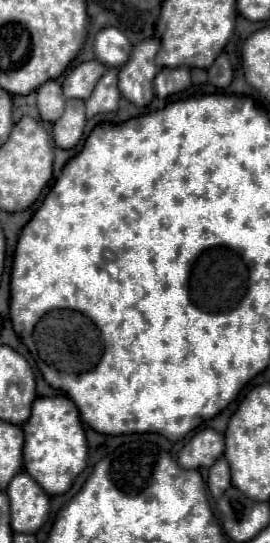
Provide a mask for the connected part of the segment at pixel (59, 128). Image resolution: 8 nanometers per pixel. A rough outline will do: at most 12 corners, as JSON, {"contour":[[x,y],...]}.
{"contour":[[67,101],[53,125],[55,145],[71,149],[85,127],[83,101]]}

